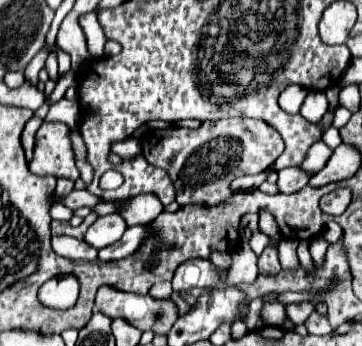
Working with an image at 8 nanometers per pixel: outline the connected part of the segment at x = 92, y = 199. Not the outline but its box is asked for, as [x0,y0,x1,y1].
[53,189,99,211]

